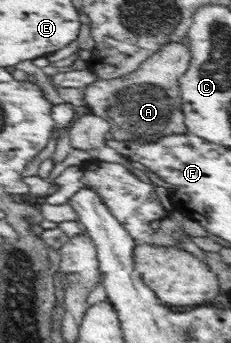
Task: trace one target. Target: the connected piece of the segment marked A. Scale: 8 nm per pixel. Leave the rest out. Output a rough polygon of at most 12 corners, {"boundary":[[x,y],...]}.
{"boundary":[[162,45],[136,72],[84,89],[112,140],[186,134],[179,80],[192,61]]}

